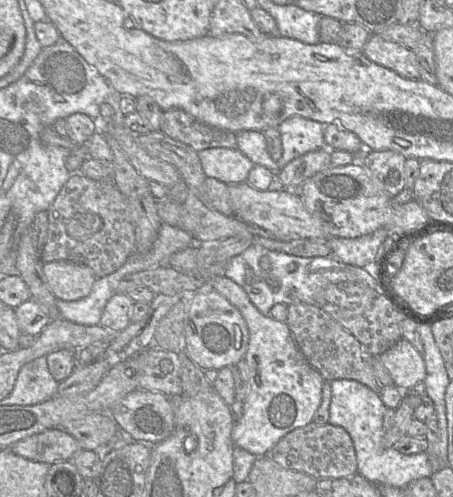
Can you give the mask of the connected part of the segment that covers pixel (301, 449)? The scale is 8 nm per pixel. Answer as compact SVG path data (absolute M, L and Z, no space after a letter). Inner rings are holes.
M309 423L282 437L265 455L289 470L306 473L316 479L343 478L357 472L356 452L348 432L329 423L318 426Z

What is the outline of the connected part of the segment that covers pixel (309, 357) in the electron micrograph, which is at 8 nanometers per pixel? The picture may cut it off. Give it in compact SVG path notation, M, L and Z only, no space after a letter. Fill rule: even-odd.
M297 303L287 307L287 326L306 361L319 372L325 381L353 379L375 392L381 391L374 370L374 355L359 340L317 305Z

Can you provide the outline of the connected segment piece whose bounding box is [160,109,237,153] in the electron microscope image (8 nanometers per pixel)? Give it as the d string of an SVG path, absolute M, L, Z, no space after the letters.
M181 109L165 111L160 130L198 153L218 147L237 149L237 133L206 125Z

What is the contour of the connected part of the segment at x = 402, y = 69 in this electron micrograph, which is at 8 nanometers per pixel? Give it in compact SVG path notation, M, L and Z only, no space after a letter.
M371 34L363 54L372 62L393 70L408 79L420 79L418 63L412 49Z

